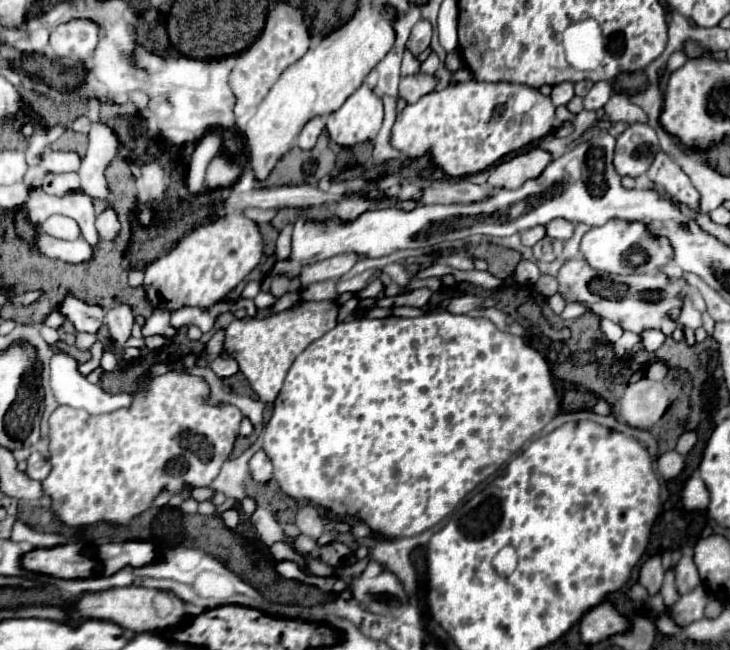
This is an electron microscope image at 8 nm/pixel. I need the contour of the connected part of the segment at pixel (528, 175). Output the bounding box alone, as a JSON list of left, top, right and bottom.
[488,147,552,189]

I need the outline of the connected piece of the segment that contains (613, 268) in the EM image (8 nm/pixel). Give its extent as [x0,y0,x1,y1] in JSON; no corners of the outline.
[580,219,674,275]

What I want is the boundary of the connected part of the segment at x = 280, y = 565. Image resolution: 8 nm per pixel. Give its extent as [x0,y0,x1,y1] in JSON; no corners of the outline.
[276,561,308,581]

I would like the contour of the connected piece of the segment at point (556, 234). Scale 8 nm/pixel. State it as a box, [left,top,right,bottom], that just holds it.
[546,219,574,241]

